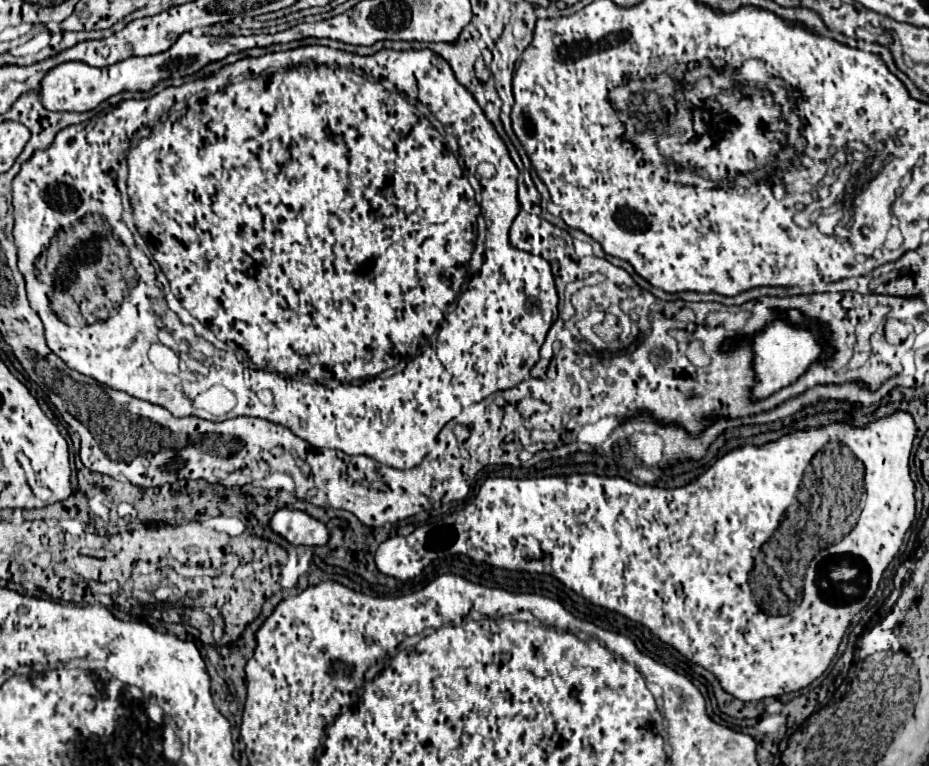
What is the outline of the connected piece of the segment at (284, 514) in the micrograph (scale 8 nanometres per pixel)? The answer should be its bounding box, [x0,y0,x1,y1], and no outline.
[270,508,330,546]

